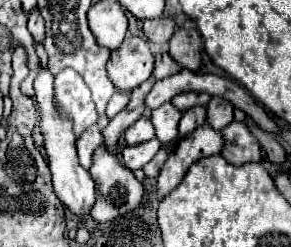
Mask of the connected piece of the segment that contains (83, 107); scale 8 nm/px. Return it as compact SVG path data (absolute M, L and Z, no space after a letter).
M63 69L55 77L55 101L59 103L59 109L63 109L63 113L73 119L77 135L81 135L89 125L97 121L91 91L83 77L79 77L79 73L73 69Z

